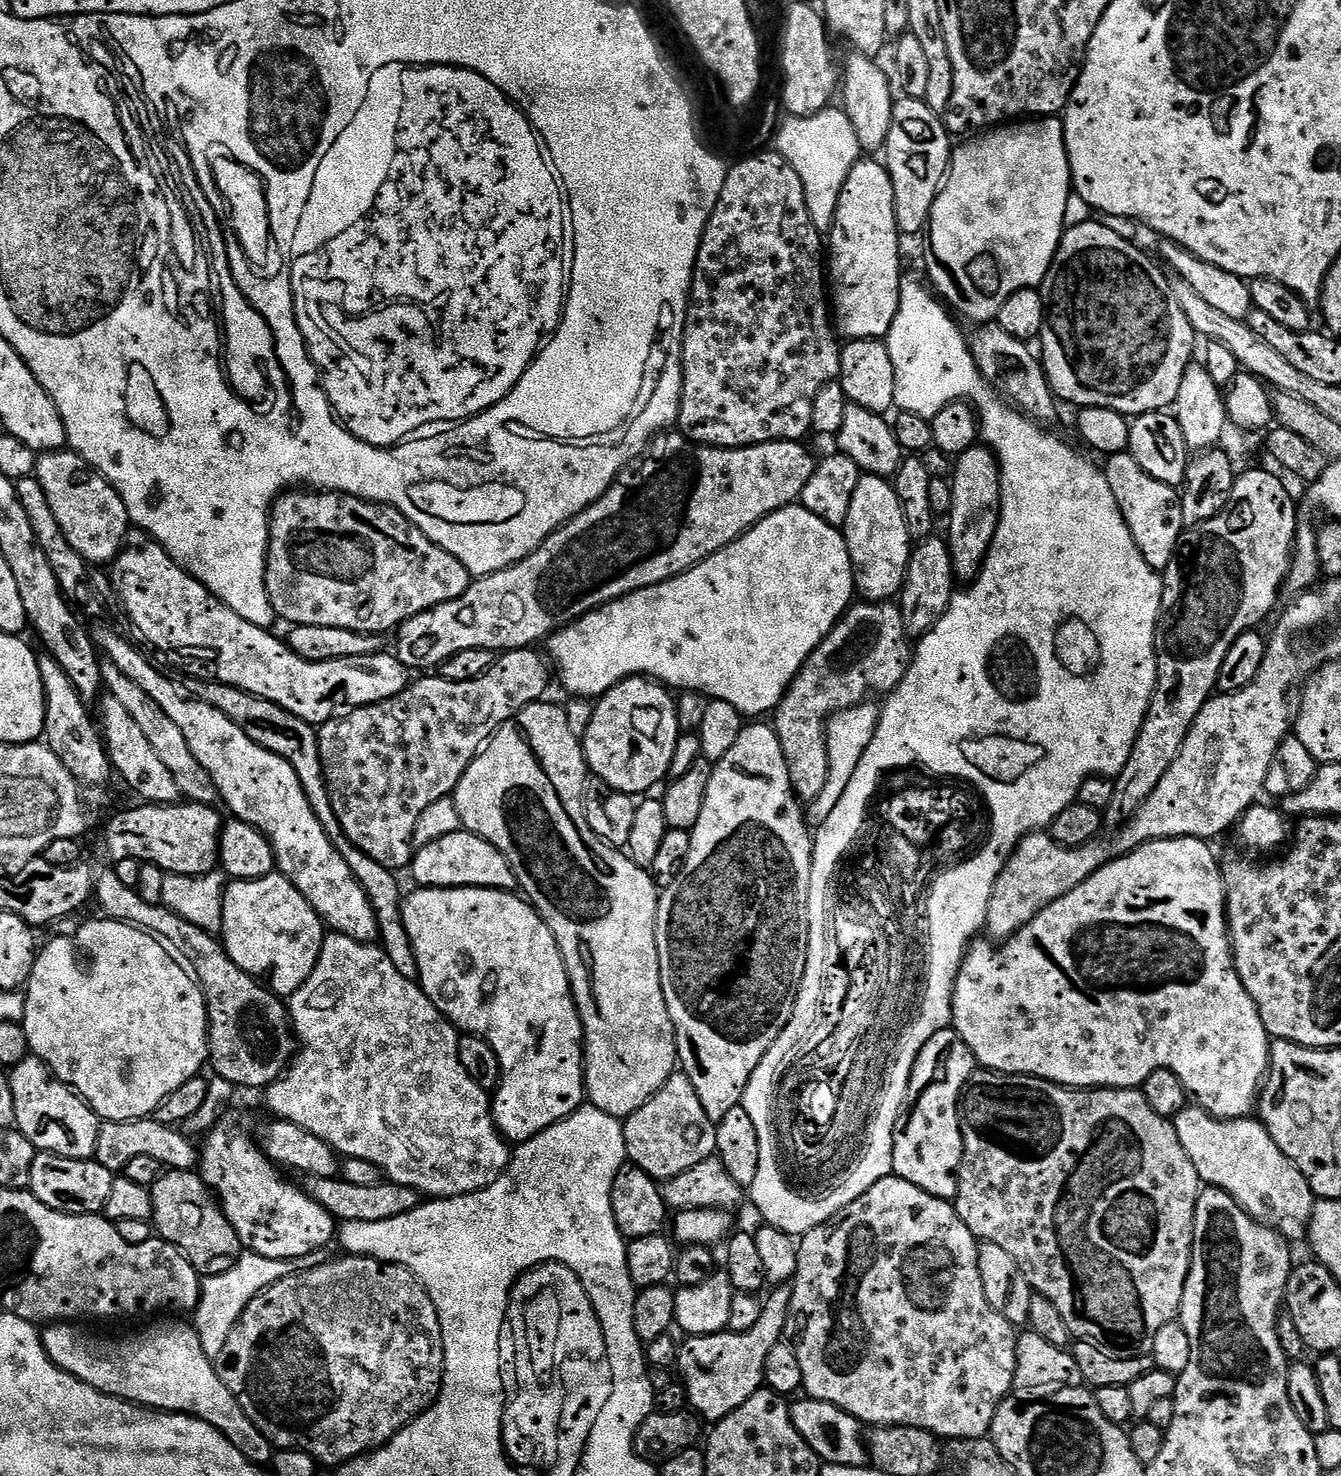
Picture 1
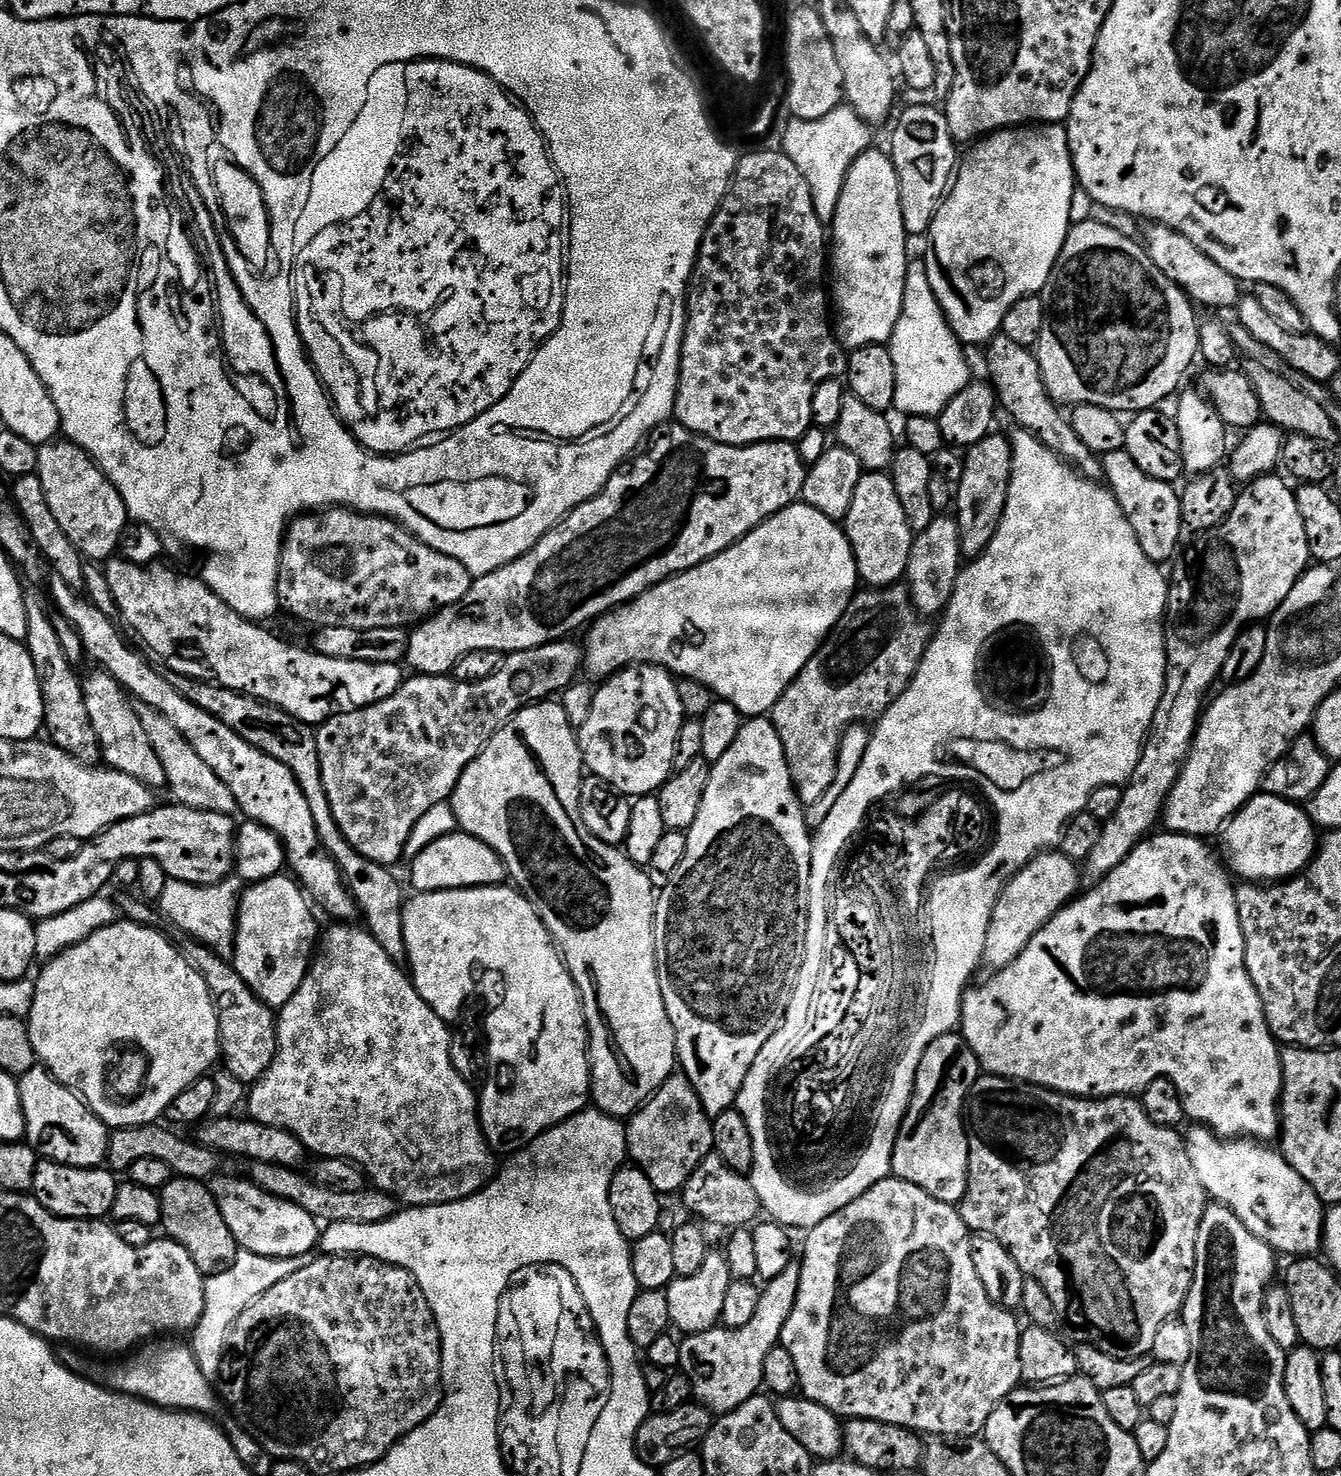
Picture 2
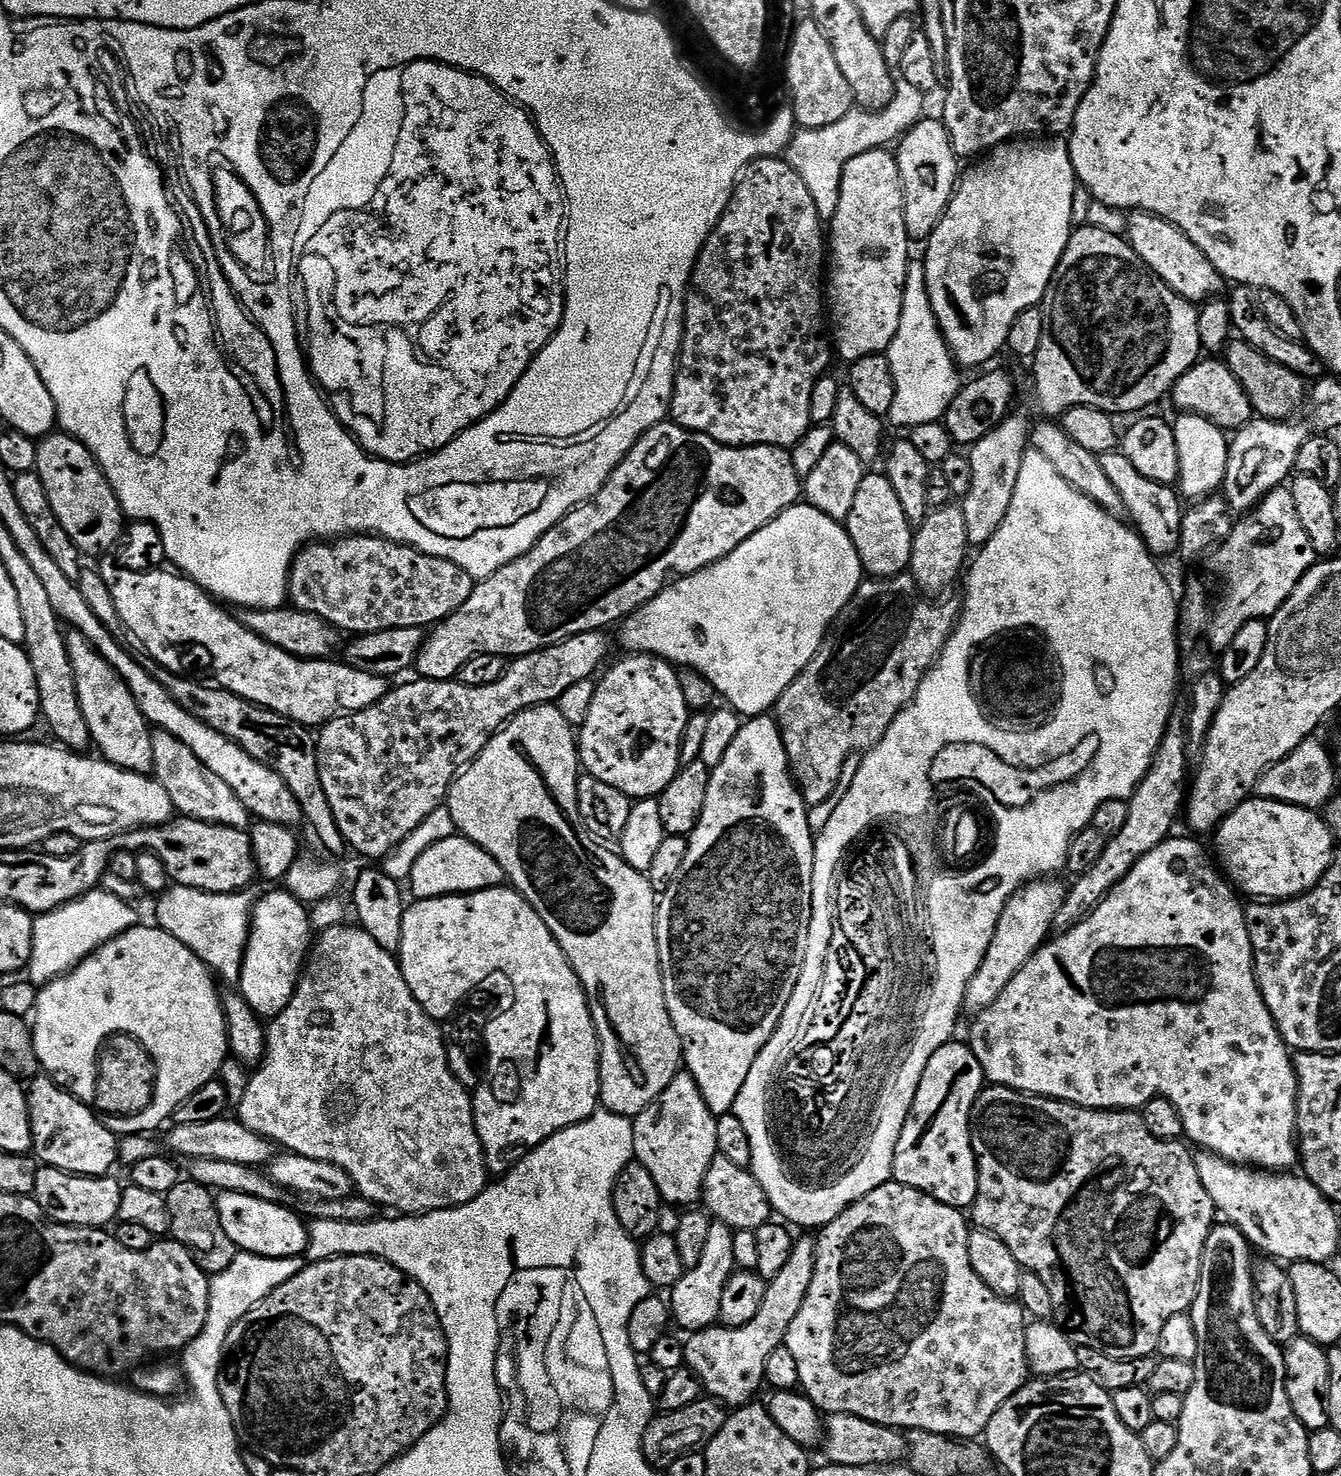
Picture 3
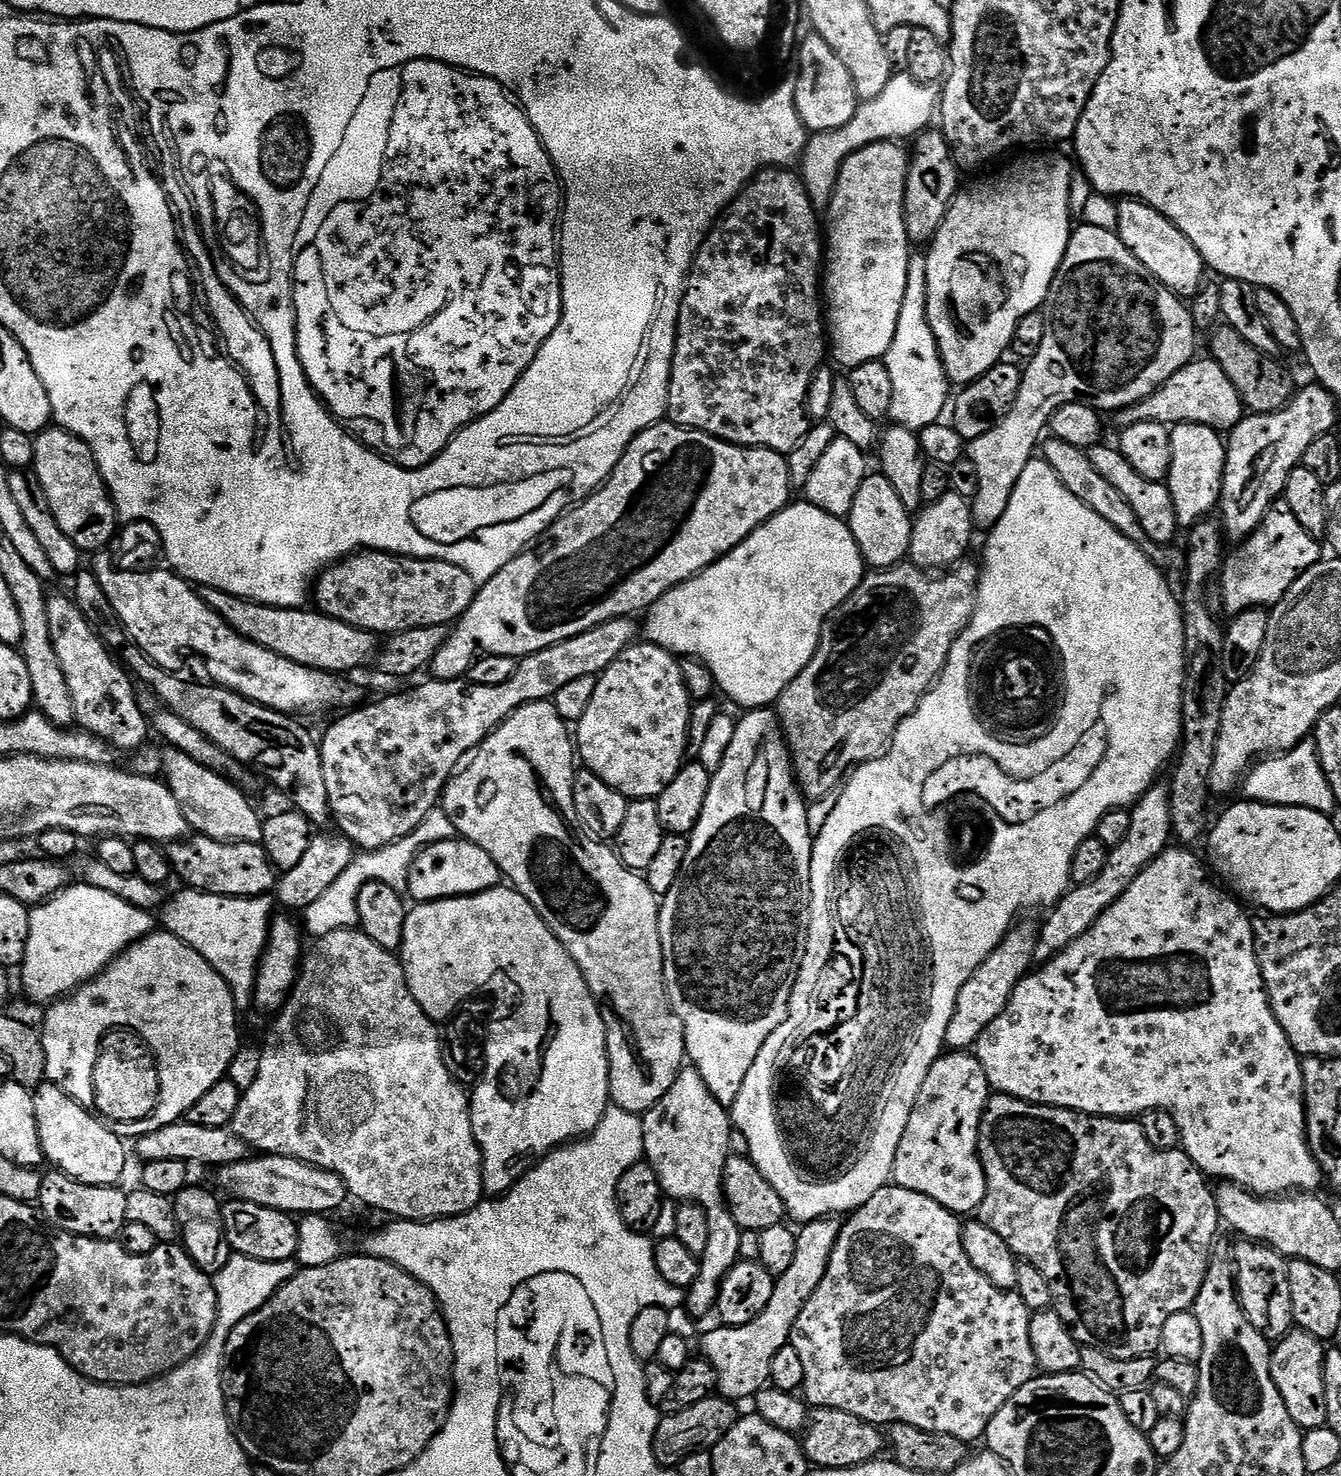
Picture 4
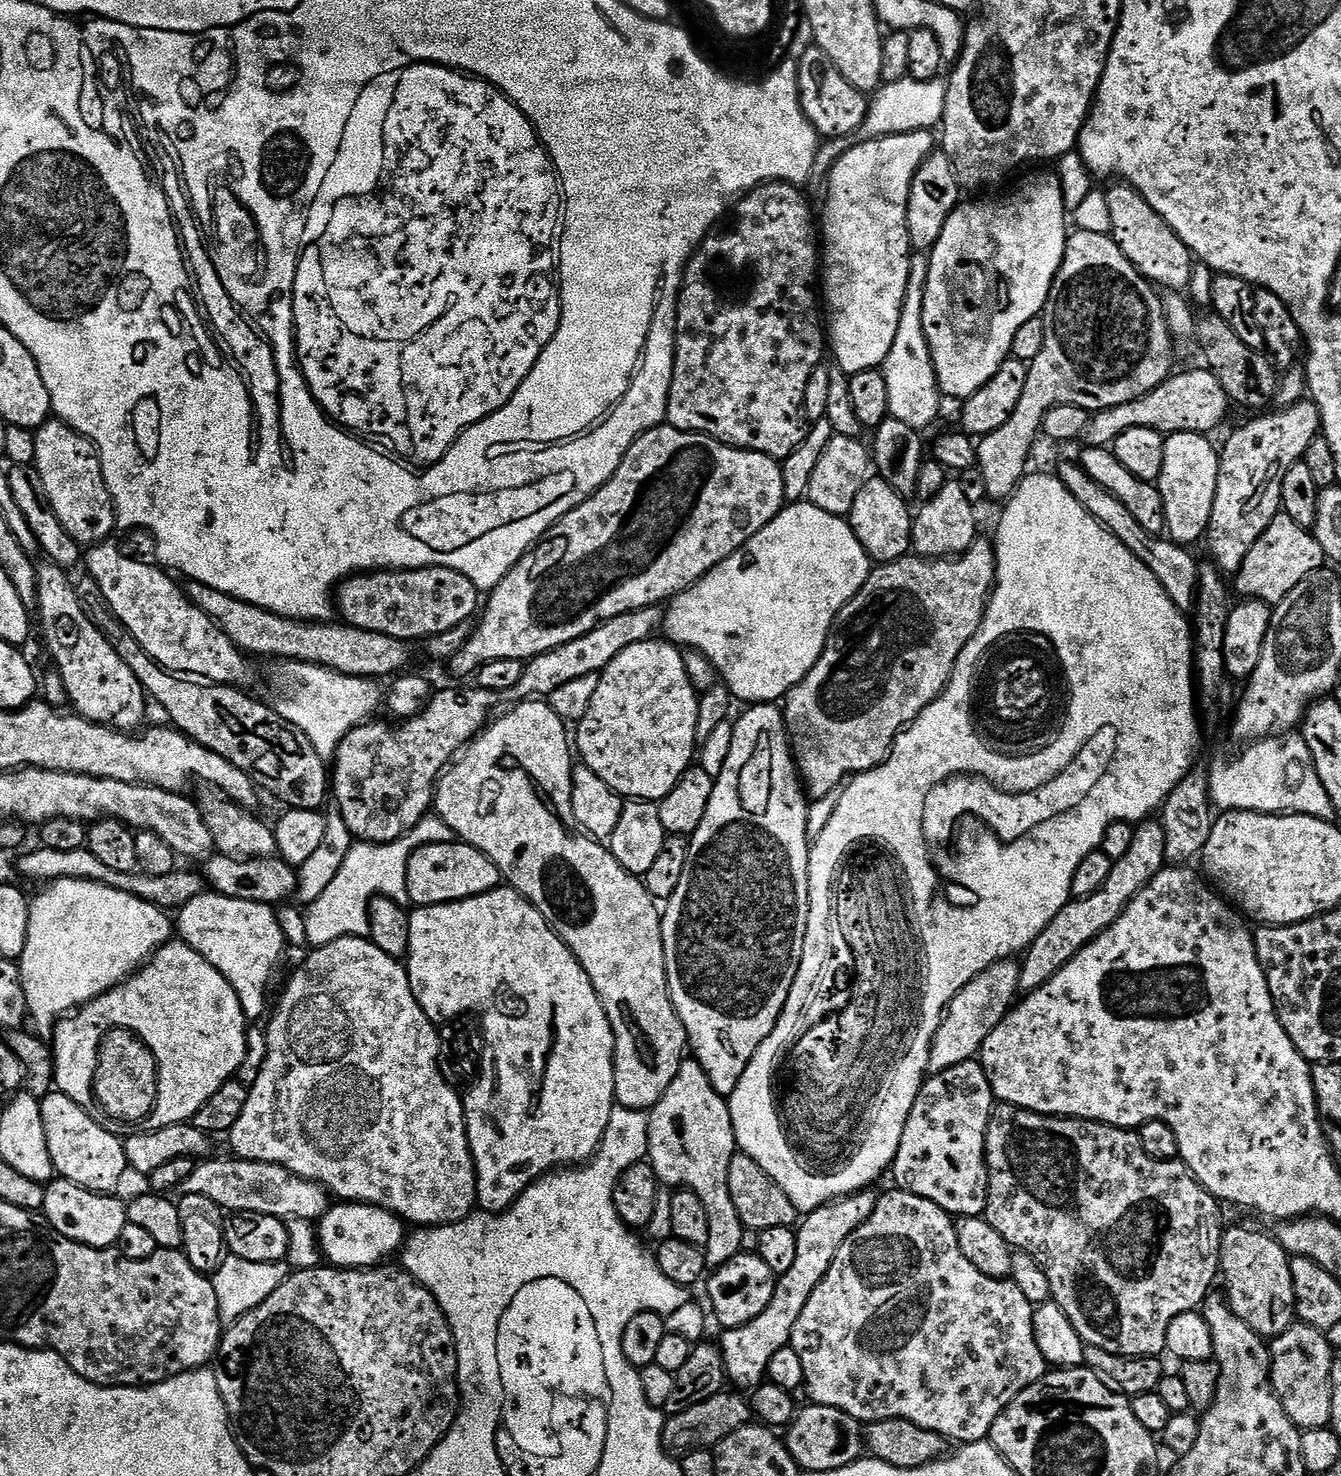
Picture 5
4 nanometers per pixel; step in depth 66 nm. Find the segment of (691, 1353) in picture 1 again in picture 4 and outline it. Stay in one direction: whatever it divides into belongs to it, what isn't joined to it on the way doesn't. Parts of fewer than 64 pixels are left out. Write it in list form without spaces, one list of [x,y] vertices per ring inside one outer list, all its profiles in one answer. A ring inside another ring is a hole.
[[[836,1218],[812,1220],[796,1232],[798,1250],[794,1250],[794,1262],[786,1269],[786,1274],[775,1277],[774,1294],[766,1302],[766,1310],[745,1324],[719,1326],[708,1332],[701,1342],[703,1359],[710,1362],[716,1375],[716,1386],[719,1395],[726,1400],[741,1402],[751,1401],[761,1388],[770,1381],[770,1361],[774,1354],[789,1344],[792,1338],[792,1327],[802,1314],[802,1306],[814,1294],[818,1282],[826,1274],[828,1259],[837,1242],[841,1221]]]

